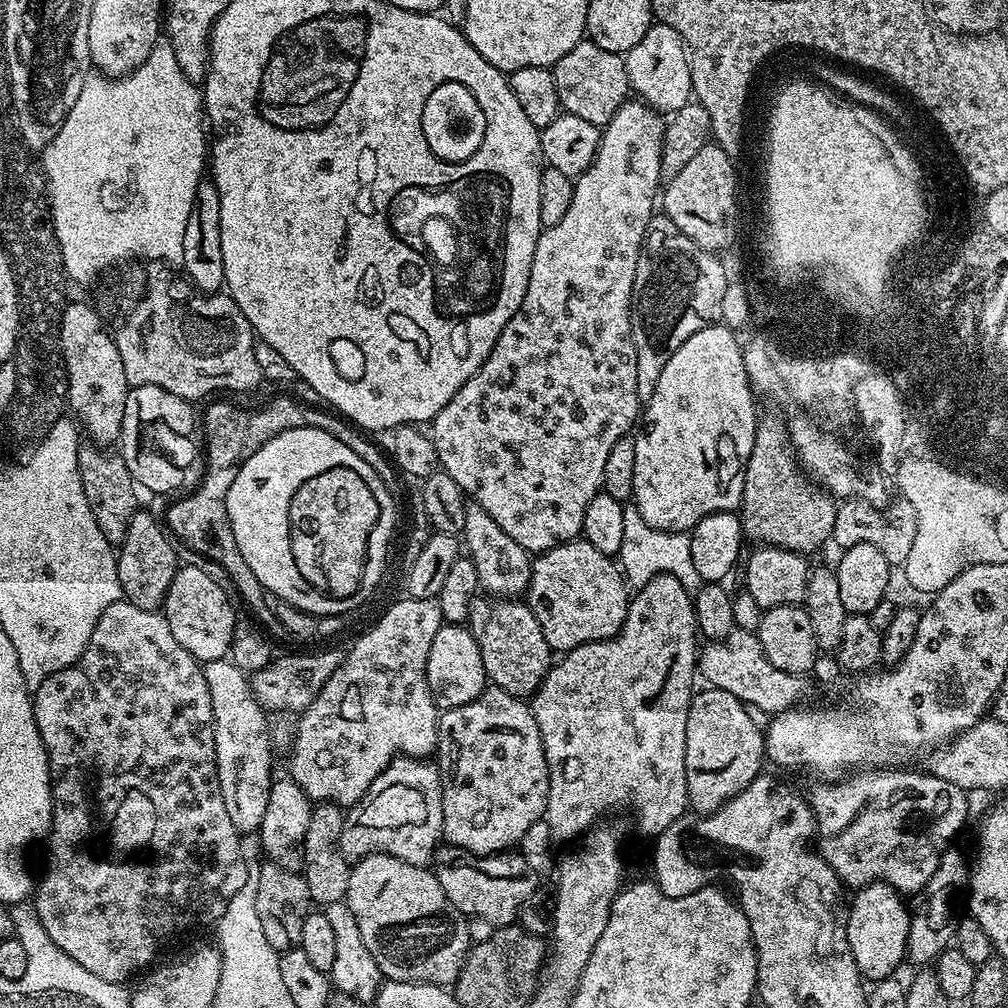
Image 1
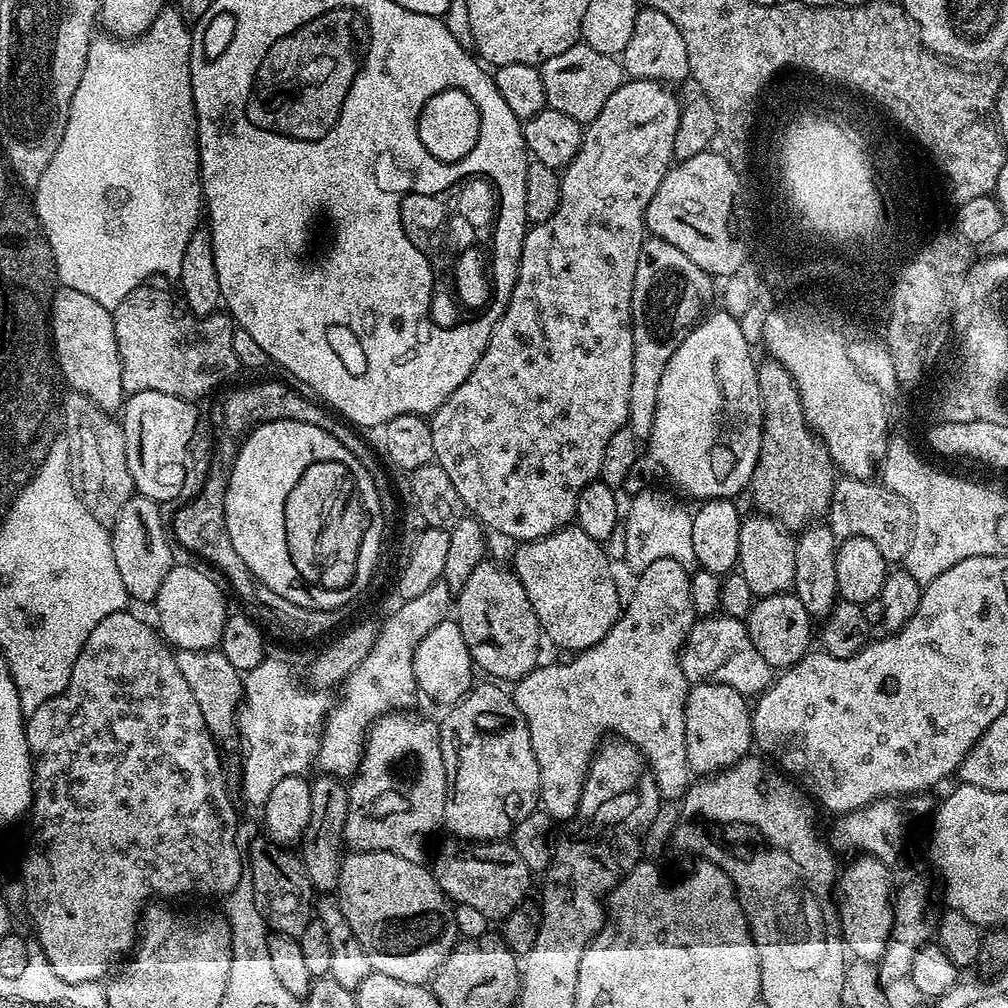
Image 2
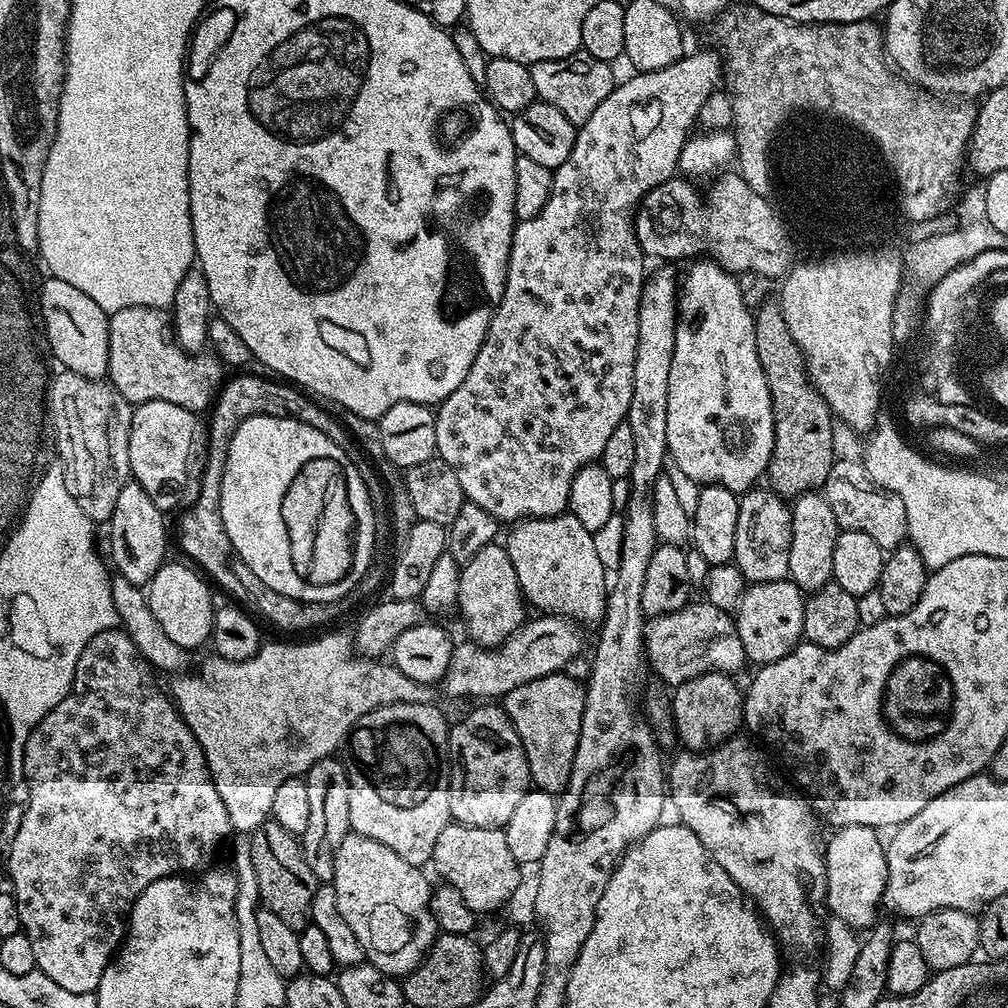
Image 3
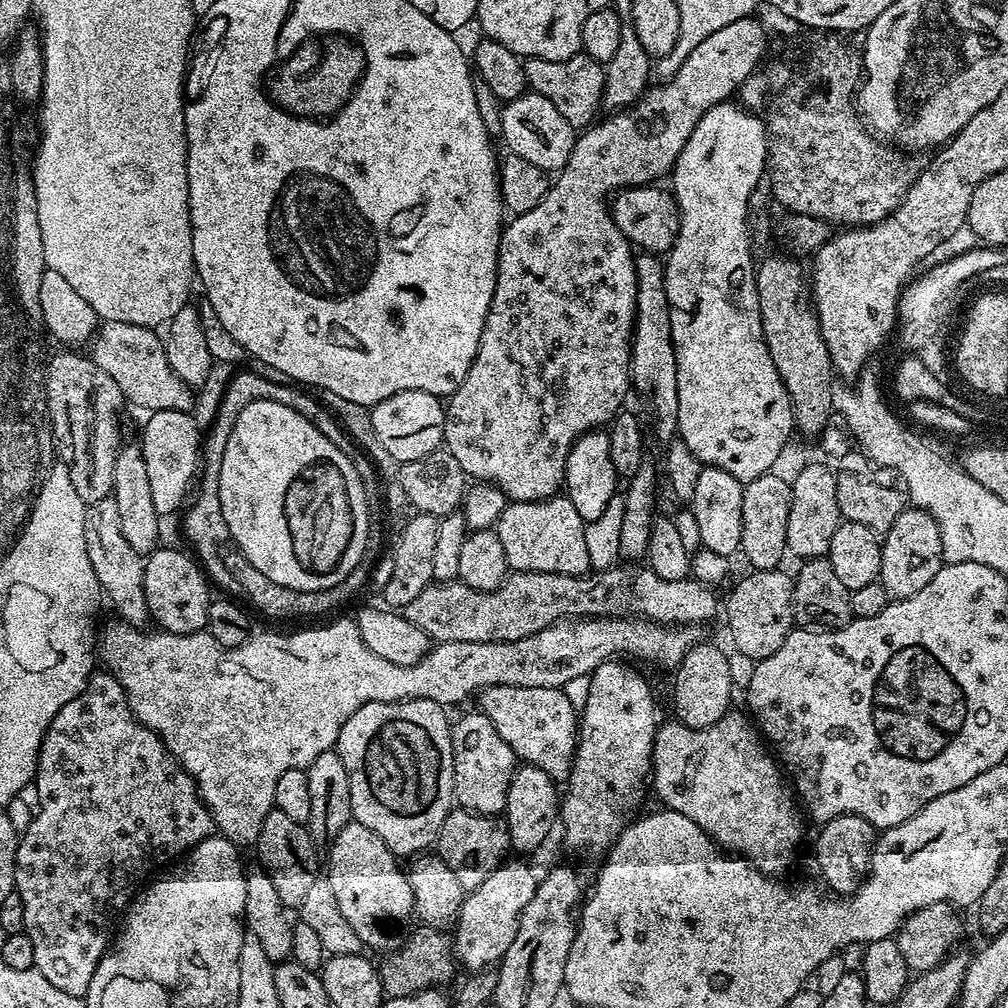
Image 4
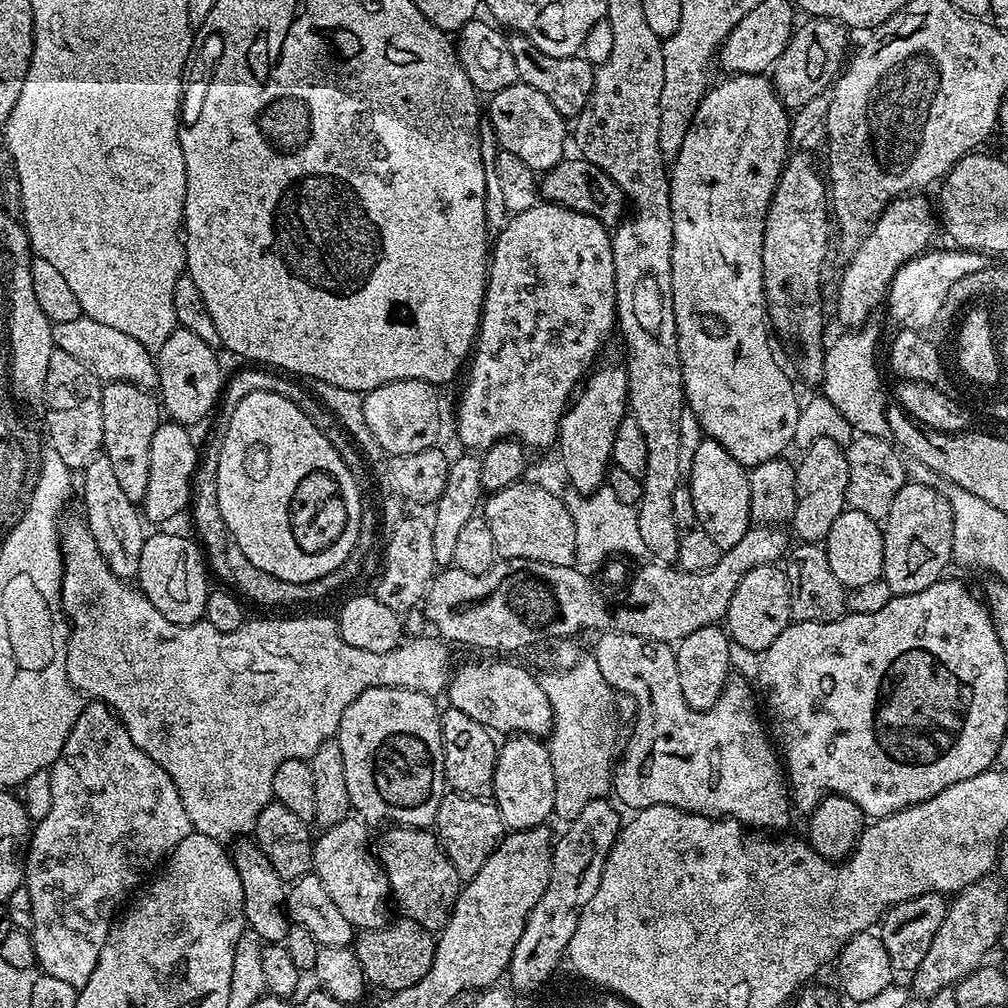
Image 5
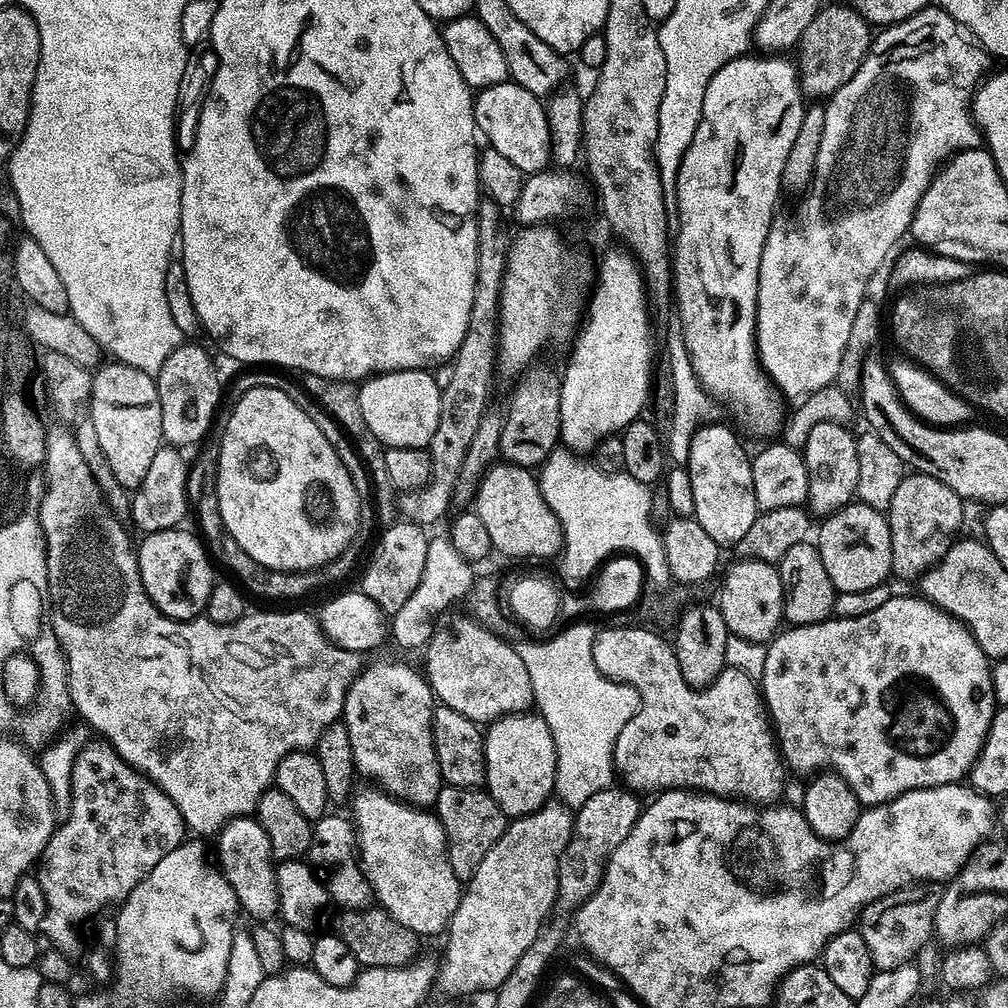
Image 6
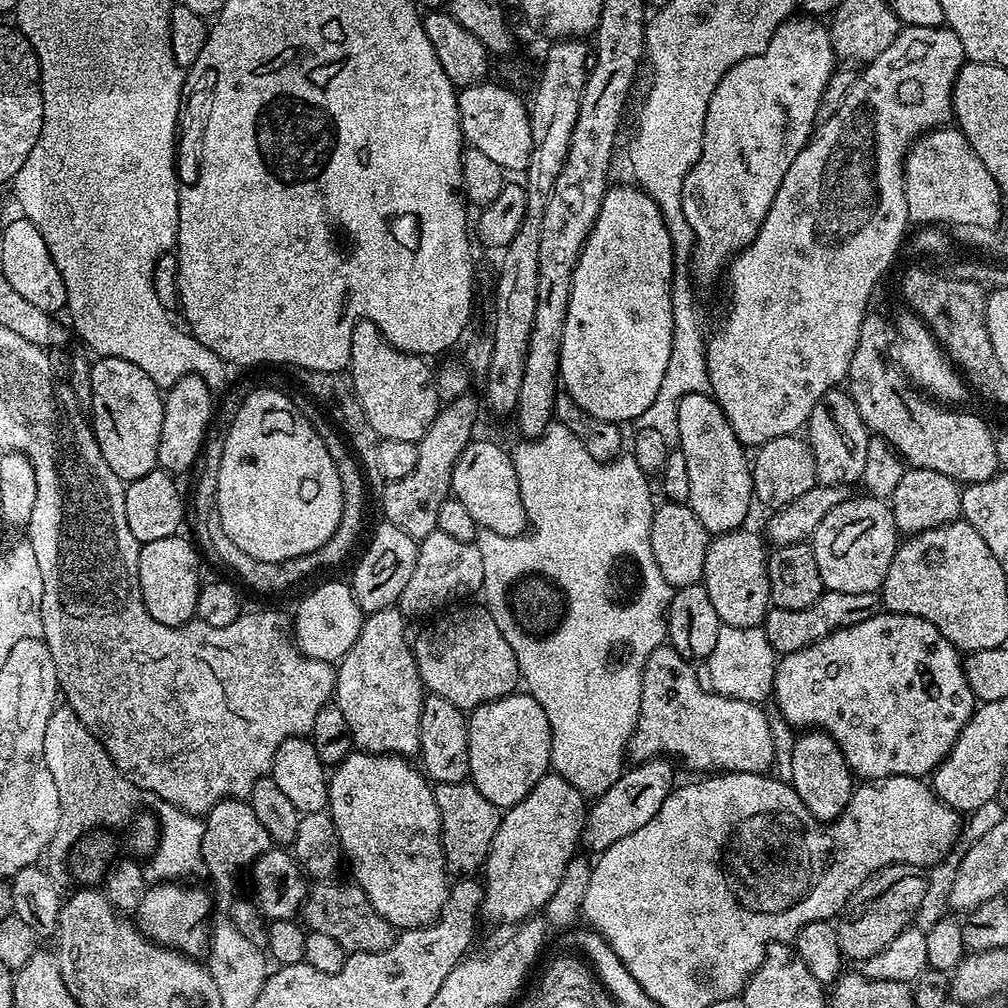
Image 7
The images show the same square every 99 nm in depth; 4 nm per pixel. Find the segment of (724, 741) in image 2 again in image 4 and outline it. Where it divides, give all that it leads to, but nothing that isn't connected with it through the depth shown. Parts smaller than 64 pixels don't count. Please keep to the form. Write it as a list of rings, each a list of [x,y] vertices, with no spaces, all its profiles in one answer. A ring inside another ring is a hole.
[[[701,642],[688,650],[674,670],[676,681],[672,684],[672,708],[675,719],[691,728],[714,726],[733,707],[734,687],[730,678],[727,651],[716,644]]]

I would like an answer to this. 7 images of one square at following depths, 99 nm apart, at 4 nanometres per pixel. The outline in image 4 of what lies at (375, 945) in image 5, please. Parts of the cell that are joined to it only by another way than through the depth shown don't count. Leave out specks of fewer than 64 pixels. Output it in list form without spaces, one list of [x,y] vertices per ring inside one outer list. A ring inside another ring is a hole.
[[[416,926],[416,929],[411,932],[412,929],[407,933],[406,939],[399,945],[398,950],[389,951],[381,959],[385,960],[379,961],[380,986],[385,997],[406,998],[424,992],[427,988],[439,989],[444,986],[440,984],[448,984],[452,980],[453,937],[448,932],[423,926]]]

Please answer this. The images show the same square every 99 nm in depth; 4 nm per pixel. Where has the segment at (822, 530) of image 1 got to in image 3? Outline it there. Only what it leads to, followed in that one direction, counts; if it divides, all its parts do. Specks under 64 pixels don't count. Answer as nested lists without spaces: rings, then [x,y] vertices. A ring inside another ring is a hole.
[[[779,303],[762,305],[754,319],[758,362],[762,362],[762,370],[770,386],[772,409],[776,415],[774,450],[768,463],[766,480],[773,492],[785,498],[795,498],[803,492],[823,489],[824,479],[830,474],[834,463],[834,417],[828,403],[808,377],[808,361],[798,342],[794,342],[794,334],[790,334],[790,326],[786,326],[786,318],[780,313]]]

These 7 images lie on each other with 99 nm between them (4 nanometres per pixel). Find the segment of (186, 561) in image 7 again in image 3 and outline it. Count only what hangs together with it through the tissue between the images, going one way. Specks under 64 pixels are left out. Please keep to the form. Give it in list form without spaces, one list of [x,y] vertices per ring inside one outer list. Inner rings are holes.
[[[165,562],[146,586],[150,610],[154,612],[163,633],[178,646],[194,650],[212,639],[212,592],[209,581],[195,567]]]

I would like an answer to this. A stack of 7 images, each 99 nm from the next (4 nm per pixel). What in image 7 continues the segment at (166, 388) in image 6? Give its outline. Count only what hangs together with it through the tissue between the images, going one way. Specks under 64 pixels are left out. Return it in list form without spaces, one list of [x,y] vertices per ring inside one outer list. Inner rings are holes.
[[[183,376],[167,389],[164,396],[164,417],[162,418],[162,438],[158,442],[157,465],[169,474],[184,472],[192,463],[201,459],[204,438],[208,426],[214,419],[213,389],[200,376]]]

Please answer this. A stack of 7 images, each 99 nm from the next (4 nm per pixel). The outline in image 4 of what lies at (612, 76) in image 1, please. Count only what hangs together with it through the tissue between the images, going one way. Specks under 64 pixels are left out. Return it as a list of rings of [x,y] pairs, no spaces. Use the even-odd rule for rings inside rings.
[[[577,54],[565,60],[533,60],[528,58],[524,60],[524,69],[526,70],[529,89],[542,94],[542,98],[547,98],[558,109],[558,114],[562,114],[562,118],[566,118],[566,122],[570,122],[572,128],[583,130],[597,119],[596,111],[601,111],[604,103],[603,63],[596,61],[588,55]]]

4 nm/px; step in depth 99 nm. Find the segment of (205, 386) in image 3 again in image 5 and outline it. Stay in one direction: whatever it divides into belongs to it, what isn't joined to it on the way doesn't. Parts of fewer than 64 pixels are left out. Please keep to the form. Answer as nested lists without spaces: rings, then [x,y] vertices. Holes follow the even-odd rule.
[[[82,314],[78,318],[70,318],[70,322],[54,324],[52,343],[59,351],[78,358],[79,362],[88,366],[102,382],[121,380],[124,384],[133,384],[134,387],[145,390],[157,387],[156,362],[153,353],[144,348],[142,342],[130,338],[130,334],[125,334],[114,326],[94,322],[94,318]]]

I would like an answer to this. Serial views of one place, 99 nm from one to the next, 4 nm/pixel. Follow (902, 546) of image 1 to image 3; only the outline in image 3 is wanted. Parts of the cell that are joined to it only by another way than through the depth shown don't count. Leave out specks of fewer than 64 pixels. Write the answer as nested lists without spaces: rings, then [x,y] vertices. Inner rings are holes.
[[[837,459],[824,479],[822,494],[826,502],[830,502],[830,510],[834,510],[834,518],[843,531],[867,534],[886,550],[898,548],[908,540],[906,506],[902,506],[902,498],[876,487],[859,459]]]

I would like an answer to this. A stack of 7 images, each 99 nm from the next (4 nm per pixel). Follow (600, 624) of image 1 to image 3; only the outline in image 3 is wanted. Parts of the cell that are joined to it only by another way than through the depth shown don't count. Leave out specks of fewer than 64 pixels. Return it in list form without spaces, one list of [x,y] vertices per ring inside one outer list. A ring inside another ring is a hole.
[[[571,514],[522,520],[511,528],[506,547],[525,601],[540,614],[562,616],[580,626],[599,625],[604,619],[610,580],[598,558],[593,532]]]

